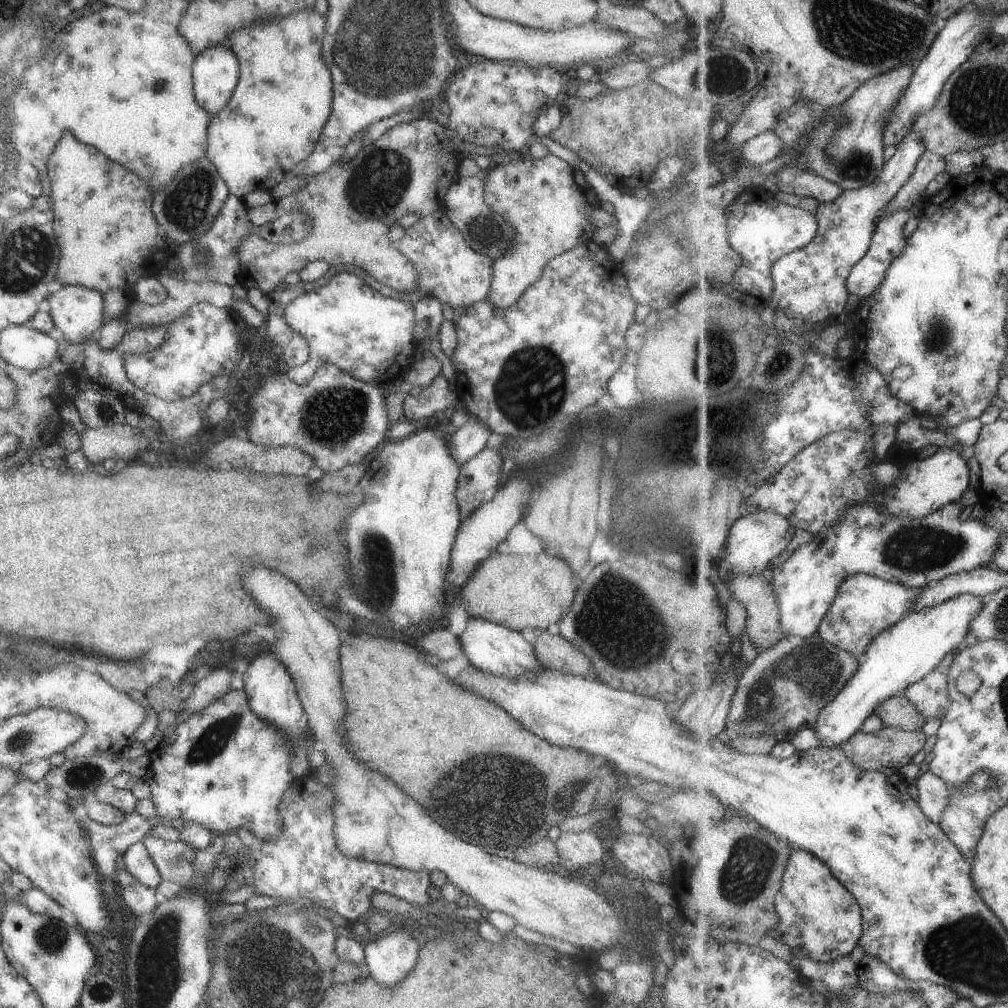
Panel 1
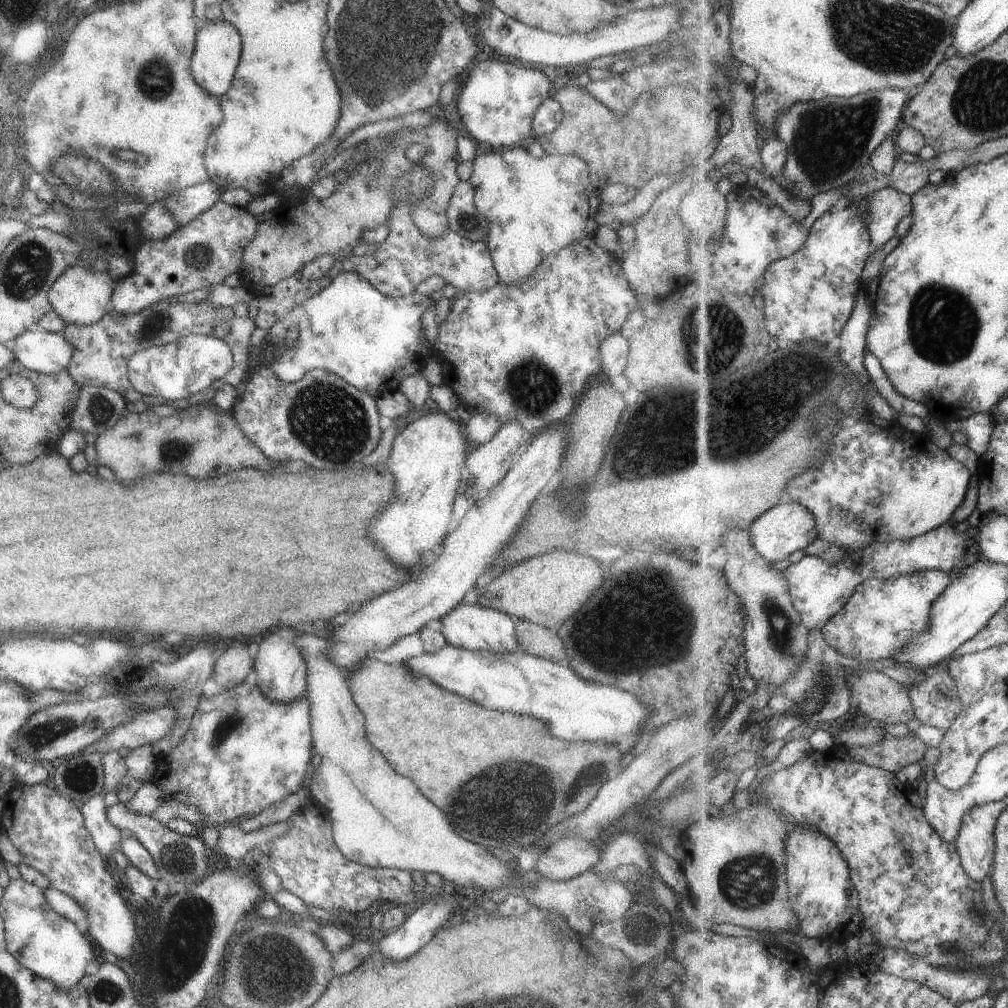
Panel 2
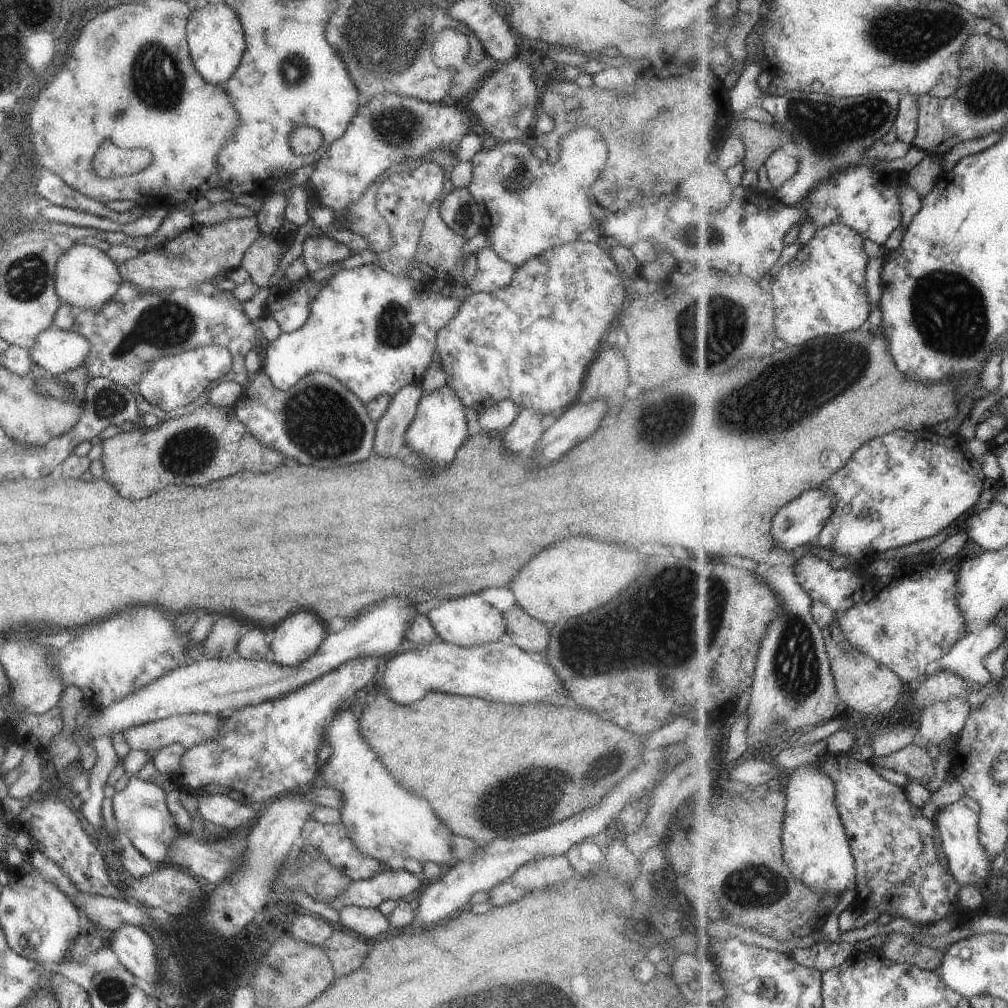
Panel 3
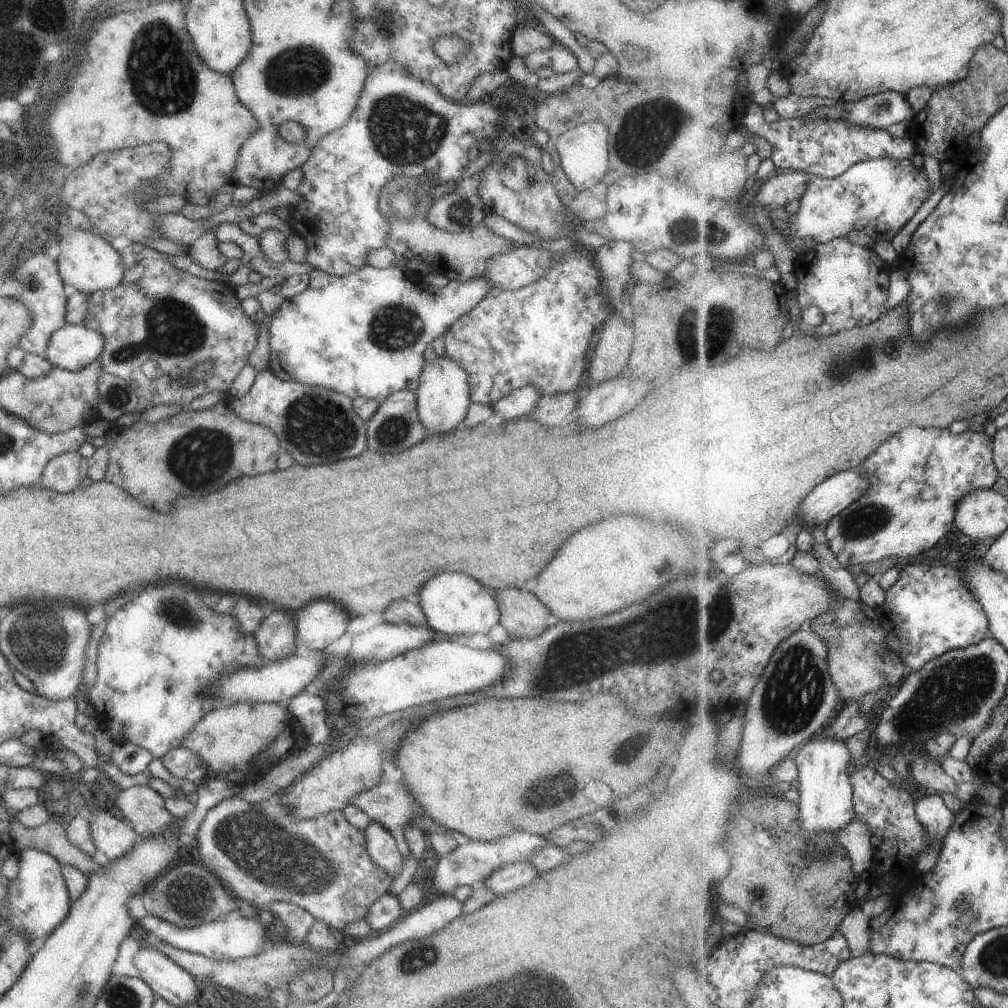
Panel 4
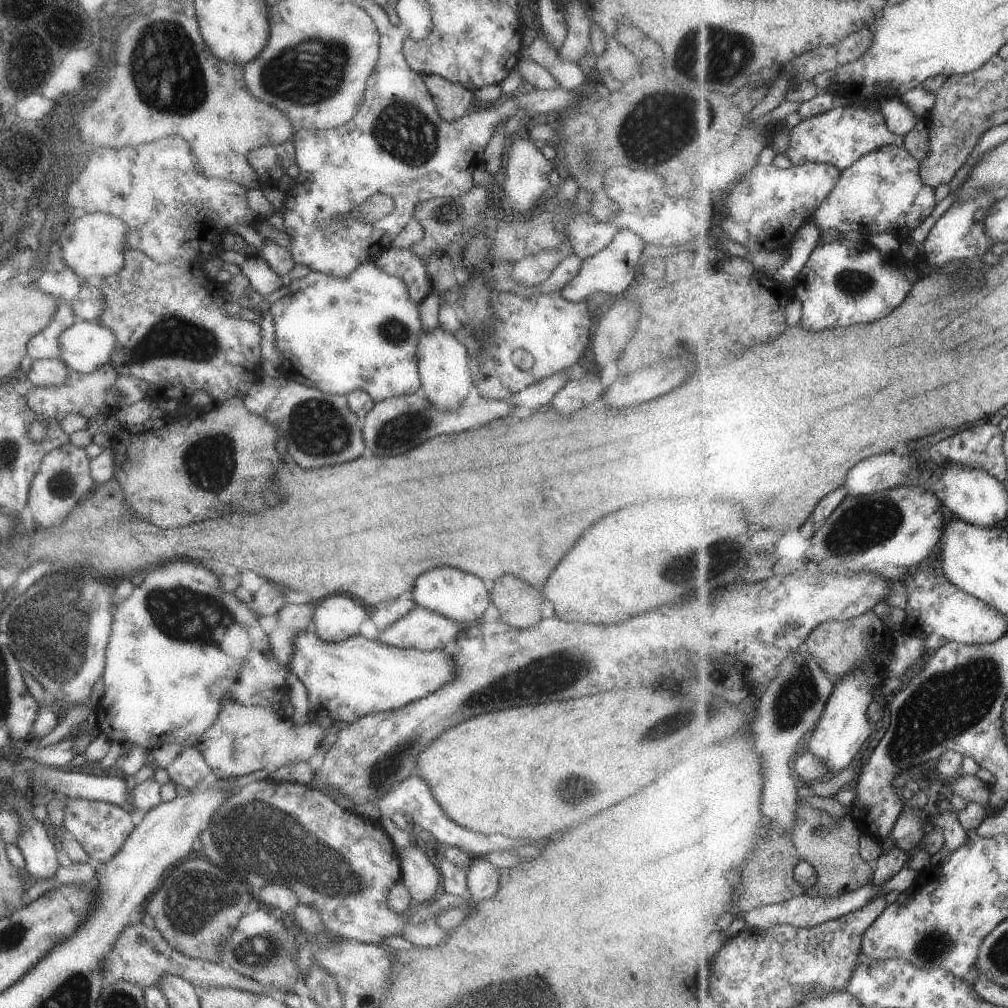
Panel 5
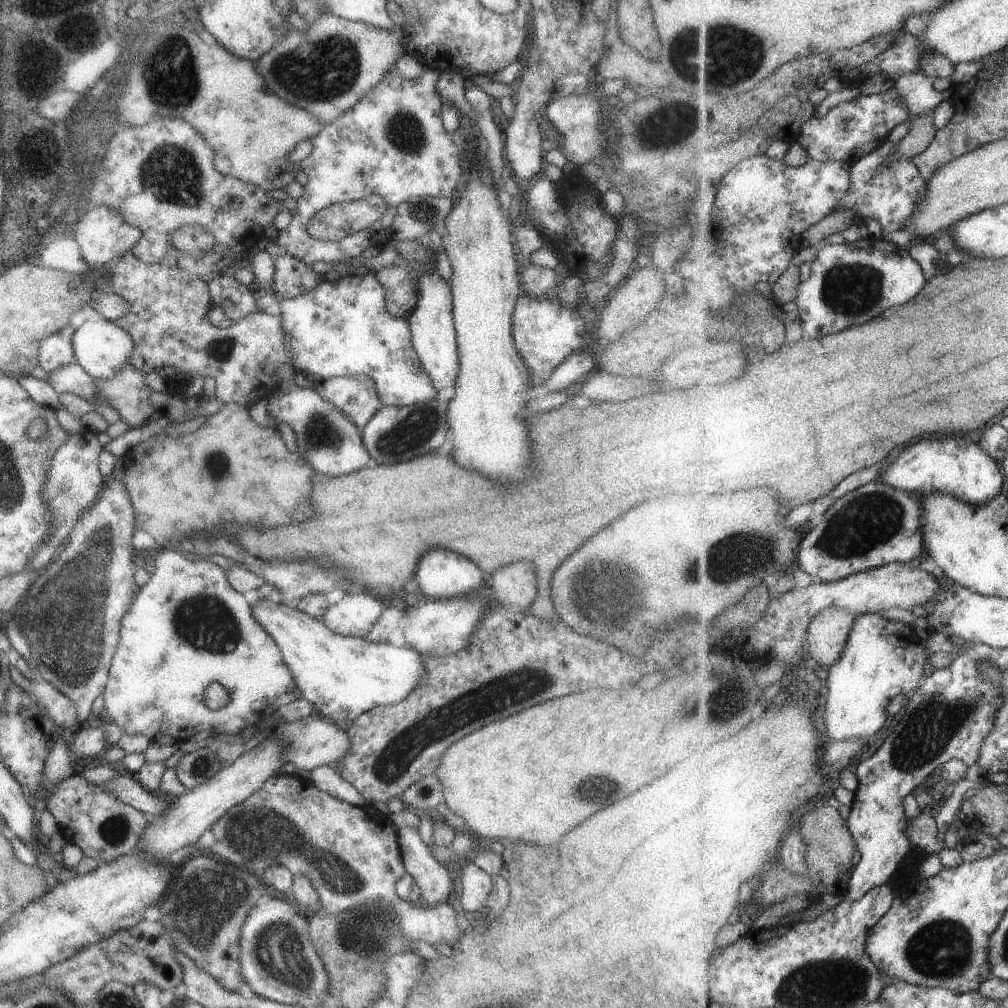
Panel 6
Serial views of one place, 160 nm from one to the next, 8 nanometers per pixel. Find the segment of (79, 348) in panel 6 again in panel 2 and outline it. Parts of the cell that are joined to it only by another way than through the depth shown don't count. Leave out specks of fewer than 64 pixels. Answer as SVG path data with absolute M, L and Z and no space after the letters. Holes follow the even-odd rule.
M34 328L26 329L6 345L21 368L47 375L66 369L73 354L73 346L62 336Z

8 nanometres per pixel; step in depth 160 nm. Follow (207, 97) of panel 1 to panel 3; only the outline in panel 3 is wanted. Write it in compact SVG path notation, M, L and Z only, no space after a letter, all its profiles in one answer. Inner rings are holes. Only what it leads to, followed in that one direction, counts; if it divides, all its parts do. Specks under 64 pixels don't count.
M205 1L196 5L187 18L185 34L189 58L195 72L208 83L221 86L239 64L245 48L243 31L235 11L223 2Z

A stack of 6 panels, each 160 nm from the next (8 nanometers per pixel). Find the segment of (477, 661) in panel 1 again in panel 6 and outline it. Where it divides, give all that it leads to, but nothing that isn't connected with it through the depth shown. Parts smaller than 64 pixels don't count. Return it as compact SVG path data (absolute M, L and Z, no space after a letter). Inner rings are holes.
M429 548L421 556L421 564L417 560L415 566L415 580L421 590L420 597L427 599L445 599L461 595L475 595L479 590L486 588L487 576L481 574L482 570L477 568L469 558L463 558L455 552L443 550L443 548Z

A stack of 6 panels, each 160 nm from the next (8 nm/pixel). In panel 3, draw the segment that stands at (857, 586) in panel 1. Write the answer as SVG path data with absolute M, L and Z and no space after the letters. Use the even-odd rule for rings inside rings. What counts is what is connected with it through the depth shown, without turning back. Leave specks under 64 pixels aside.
M936 562L905 566L892 576L868 584L855 606L836 616L837 624L853 648L891 668L909 687L967 634L965 614L957 600L957 584L957 566L951 570Z

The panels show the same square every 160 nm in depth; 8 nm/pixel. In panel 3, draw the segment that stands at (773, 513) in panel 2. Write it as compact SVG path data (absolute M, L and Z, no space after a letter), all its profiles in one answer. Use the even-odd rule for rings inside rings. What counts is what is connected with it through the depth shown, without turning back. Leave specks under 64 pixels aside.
M812 489L801 494L799 499L783 506L783 509L775 514L773 526L771 526L771 536L773 536L775 546L793 554L793 550L797 550L801 546L817 543L818 537L827 525L827 520L833 516L837 504L839 504L839 500L835 498L835 494L825 492L825 490Z

